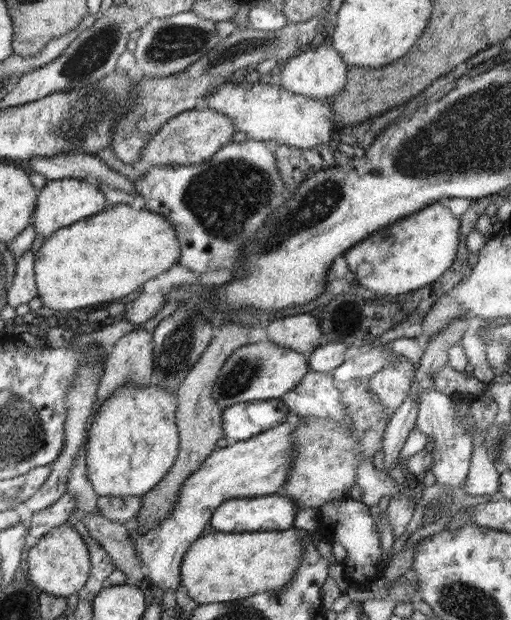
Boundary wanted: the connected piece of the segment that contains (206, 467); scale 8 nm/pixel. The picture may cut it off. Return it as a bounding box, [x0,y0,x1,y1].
[127,413,300,591]

